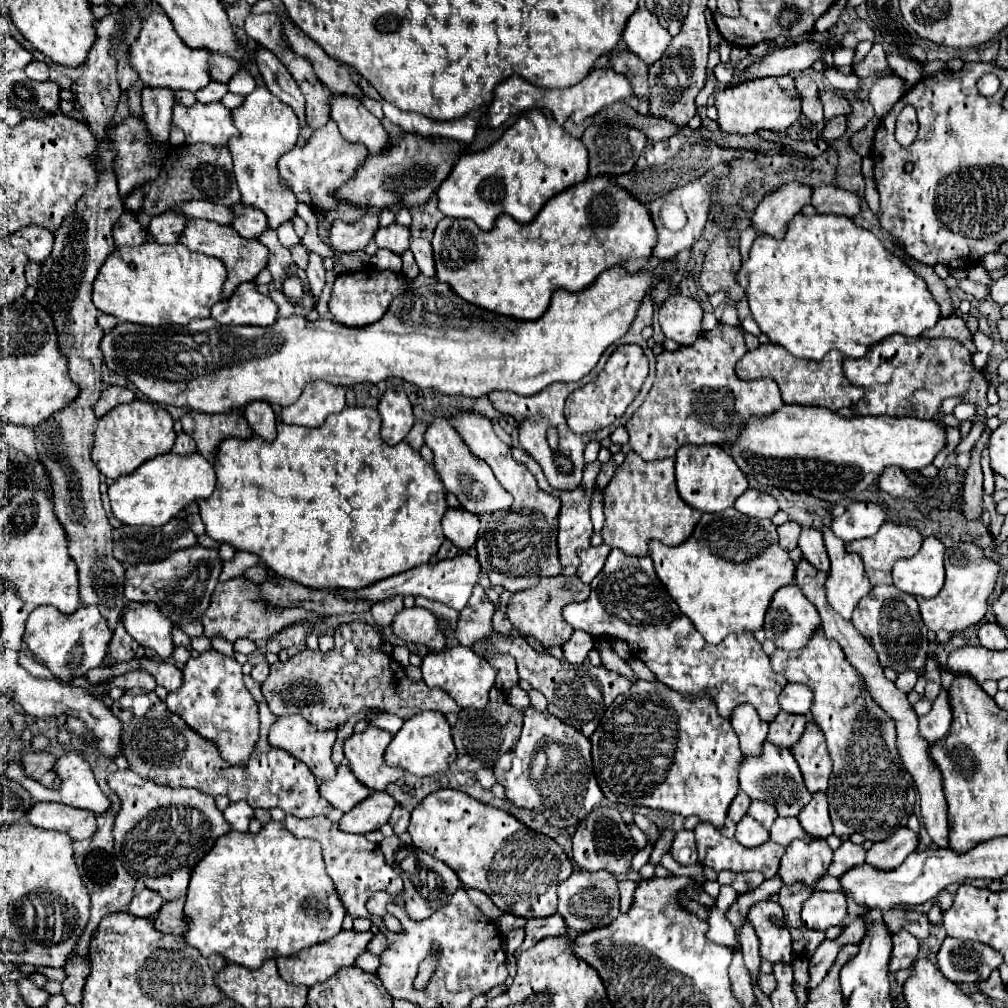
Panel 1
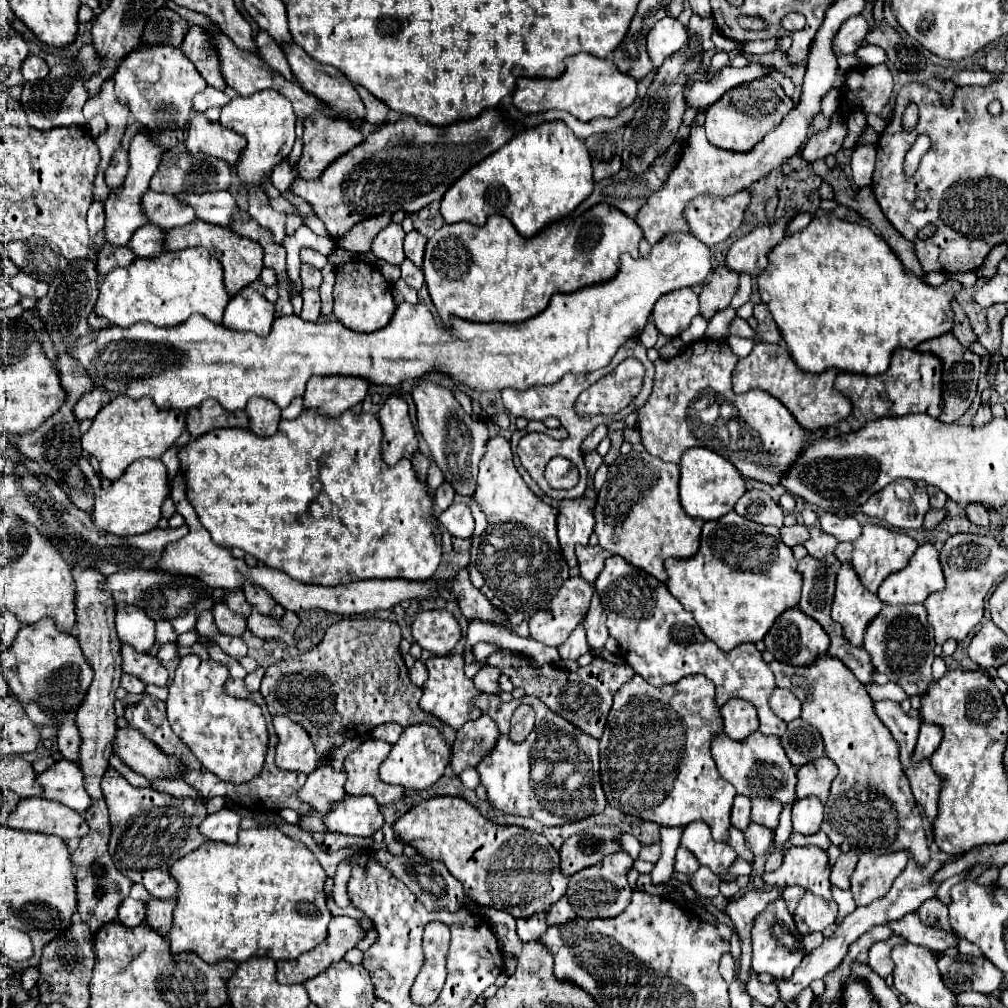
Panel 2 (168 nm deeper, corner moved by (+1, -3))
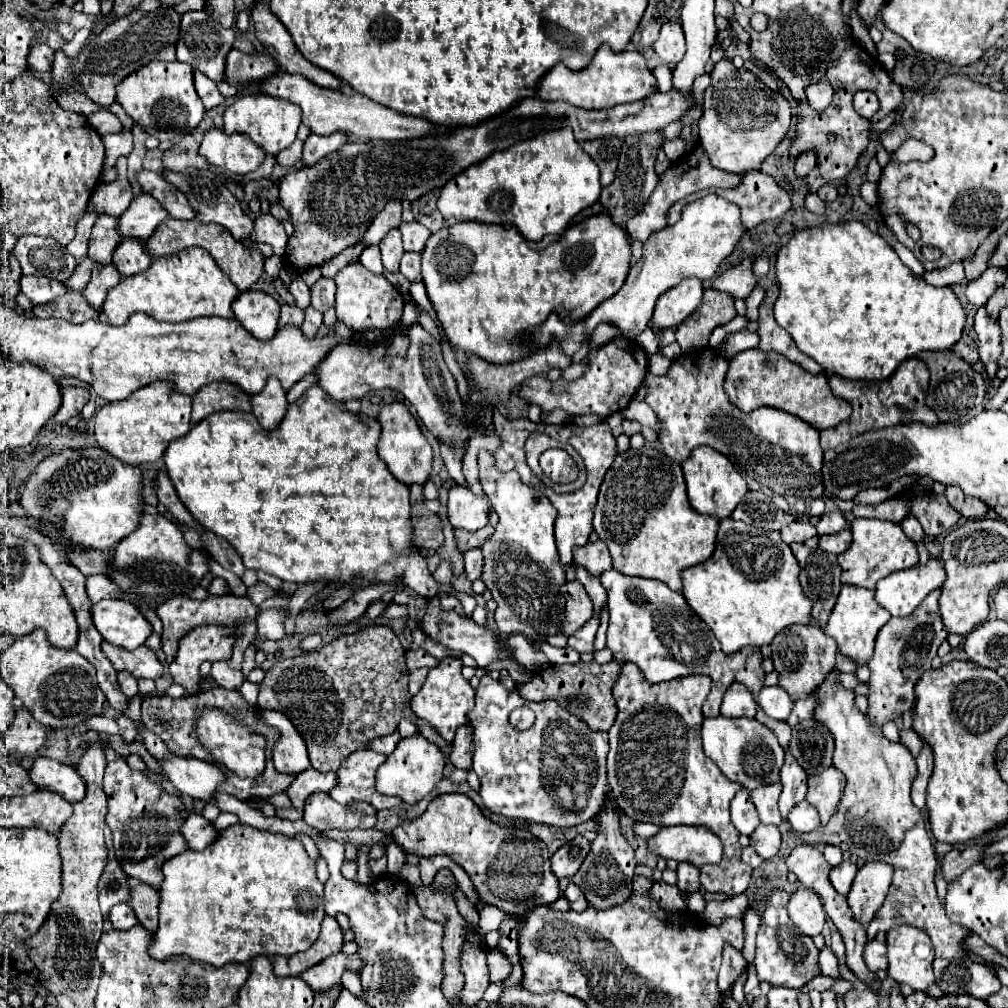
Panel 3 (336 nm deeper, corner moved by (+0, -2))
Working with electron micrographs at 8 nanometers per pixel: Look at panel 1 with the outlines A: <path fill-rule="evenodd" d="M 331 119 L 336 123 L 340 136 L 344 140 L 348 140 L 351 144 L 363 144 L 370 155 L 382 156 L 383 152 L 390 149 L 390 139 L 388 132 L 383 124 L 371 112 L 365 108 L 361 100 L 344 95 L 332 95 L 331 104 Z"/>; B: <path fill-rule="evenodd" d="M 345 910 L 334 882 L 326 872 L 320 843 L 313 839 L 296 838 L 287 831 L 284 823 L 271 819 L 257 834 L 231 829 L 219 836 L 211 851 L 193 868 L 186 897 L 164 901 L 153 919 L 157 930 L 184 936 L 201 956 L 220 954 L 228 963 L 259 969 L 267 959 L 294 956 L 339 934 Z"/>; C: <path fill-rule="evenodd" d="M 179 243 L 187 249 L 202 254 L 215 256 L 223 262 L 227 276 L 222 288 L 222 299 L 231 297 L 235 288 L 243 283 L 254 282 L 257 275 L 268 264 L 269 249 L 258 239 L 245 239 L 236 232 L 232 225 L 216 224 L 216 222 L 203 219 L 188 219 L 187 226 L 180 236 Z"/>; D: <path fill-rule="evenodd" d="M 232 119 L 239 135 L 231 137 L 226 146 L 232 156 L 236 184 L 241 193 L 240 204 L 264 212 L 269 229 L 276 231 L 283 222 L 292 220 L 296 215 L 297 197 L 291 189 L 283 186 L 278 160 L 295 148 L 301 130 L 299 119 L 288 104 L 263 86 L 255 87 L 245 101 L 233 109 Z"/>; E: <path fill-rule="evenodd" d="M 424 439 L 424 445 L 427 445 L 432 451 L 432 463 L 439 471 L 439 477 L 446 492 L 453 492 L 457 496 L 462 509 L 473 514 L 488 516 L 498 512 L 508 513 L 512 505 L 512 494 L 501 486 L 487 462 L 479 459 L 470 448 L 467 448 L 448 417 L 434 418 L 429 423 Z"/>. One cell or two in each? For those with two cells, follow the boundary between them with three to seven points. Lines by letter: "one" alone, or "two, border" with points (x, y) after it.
A: one
B: two, border (186, 897), (183, 911), (188, 922), (184, 935)
C: one
D: one
E: one

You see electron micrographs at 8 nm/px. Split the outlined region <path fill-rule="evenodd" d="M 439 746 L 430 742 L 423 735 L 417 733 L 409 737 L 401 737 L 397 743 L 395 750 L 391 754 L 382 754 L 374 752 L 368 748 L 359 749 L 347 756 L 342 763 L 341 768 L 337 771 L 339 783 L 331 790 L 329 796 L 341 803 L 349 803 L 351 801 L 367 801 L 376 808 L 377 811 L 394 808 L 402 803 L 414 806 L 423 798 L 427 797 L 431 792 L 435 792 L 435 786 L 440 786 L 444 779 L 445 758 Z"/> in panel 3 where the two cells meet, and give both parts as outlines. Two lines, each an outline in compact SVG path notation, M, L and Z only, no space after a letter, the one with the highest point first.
M417 733L409 737L401 737L395 750L387 755L386 760L376 771L376 788L378 792L388 796L398 796L402 803L414 806L431 792L435 786L440 786L444 779L445 758L439 746L430 742L423 735Z
M368 748L352 752L336 772L339 783L329 796L341 803L367 801L377 811L399 806L401 798L381 794L376 788L376 771L386 758L386 754Z

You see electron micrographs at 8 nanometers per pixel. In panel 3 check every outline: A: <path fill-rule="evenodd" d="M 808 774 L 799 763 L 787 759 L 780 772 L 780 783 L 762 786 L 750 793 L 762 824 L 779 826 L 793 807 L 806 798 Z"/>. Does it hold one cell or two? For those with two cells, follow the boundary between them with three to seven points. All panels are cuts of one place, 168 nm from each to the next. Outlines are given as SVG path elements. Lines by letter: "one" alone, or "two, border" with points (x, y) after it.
A: two, border (780, 782), (781, 791), (777, 801), (777, 809), (783, 817)

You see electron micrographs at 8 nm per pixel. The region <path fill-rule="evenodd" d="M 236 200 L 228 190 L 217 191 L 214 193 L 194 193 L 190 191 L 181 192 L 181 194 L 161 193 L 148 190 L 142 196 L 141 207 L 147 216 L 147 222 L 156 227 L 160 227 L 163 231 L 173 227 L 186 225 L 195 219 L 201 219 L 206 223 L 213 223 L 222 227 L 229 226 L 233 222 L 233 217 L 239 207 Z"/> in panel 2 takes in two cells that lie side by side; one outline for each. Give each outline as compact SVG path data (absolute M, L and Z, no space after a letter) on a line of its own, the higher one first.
M148 190L142 196L141 207L147 216L147 222L163 231L197 219L194 210L172 194Z
M228 190L214 193L194 193L190 191L176 194L176 199L194 210L197 219L222 227L229 226L239 207Z

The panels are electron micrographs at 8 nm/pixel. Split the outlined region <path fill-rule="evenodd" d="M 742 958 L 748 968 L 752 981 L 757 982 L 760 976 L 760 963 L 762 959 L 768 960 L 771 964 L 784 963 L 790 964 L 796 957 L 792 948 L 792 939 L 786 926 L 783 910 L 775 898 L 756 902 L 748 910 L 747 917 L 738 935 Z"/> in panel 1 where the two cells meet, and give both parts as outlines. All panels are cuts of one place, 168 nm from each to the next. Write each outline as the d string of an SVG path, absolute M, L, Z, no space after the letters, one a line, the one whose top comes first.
M775 898L756 902L748 910L747 919L760 942L761 959L771 964L790 964L796 957L786 926L783 910Z
M747 917L743 919L738 939L745 966L748 968L750 976L752 976L752 981L757 982L760 976L760 963L762 961L759 951L760 942Z

